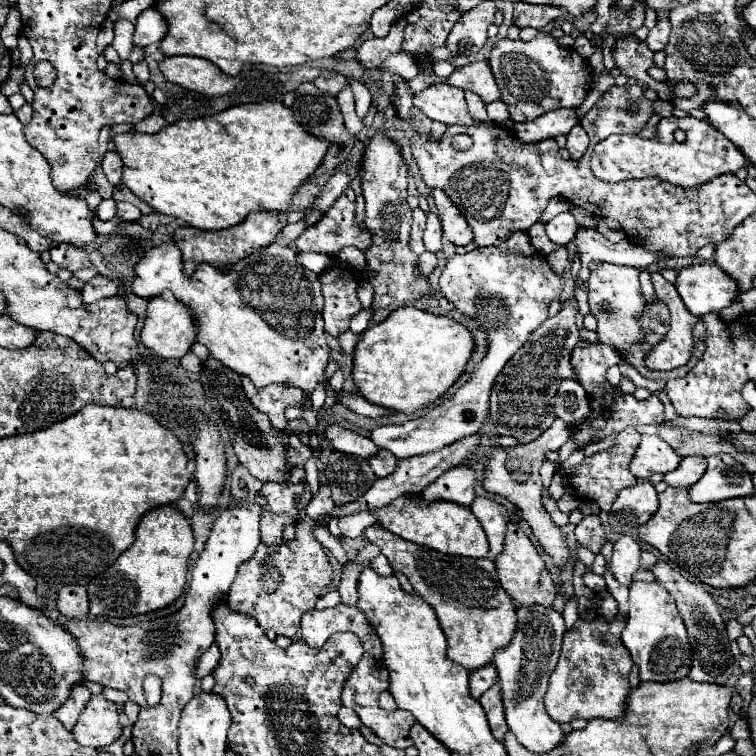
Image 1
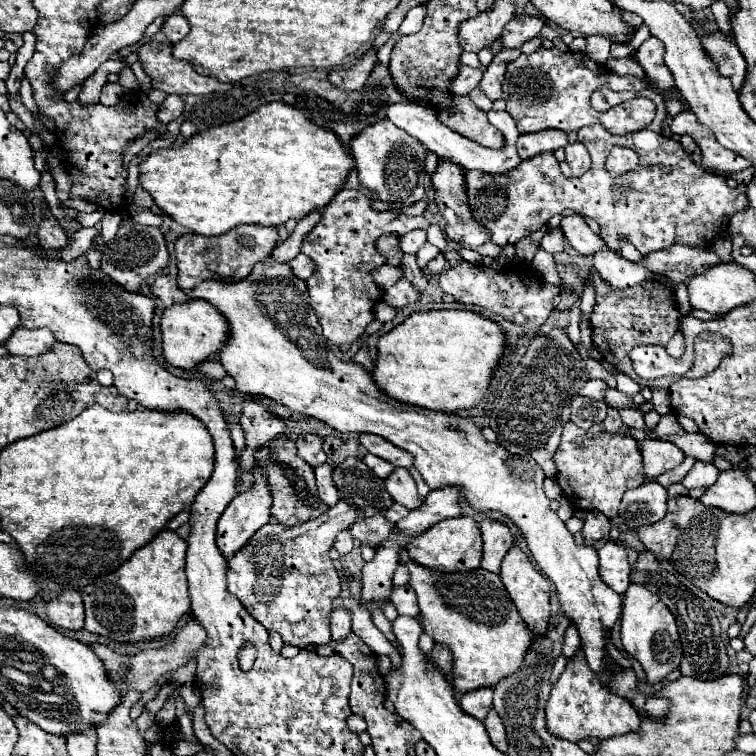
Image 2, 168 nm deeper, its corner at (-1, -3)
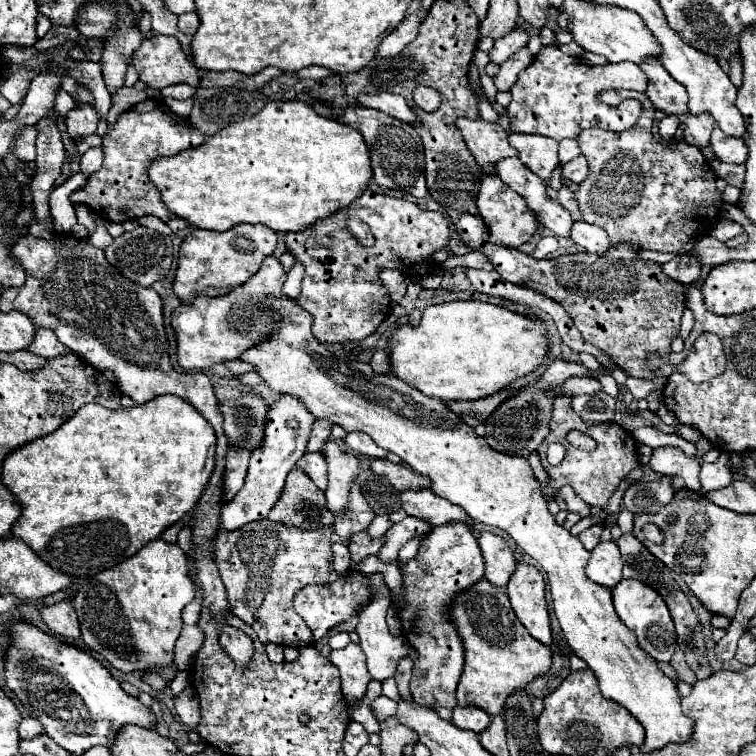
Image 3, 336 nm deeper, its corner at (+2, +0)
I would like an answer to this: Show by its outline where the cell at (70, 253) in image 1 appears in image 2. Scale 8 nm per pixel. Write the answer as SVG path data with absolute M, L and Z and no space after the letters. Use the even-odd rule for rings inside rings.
M46 210L42 224L38 228L38 240L40 246L46 250L60 250L68 244L68 236L64 232L64 228L58 224L58 220Z

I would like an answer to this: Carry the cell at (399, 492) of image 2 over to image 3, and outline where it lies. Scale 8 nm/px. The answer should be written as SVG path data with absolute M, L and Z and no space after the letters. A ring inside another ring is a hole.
M431 489L401 491L401 505L407 515L429 521L433 527L443 525L443 523L451 523L451 521L469 523L469 517L461 507L431 493Z

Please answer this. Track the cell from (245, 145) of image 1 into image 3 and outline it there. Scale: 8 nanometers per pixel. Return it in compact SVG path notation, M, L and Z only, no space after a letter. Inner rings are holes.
M269 101L259 113L255 113L253 117L247 117L243 119L241 123L237 125L227 125L225 129L217 131L213 137L207 137L197 149L189 149L189 151L181 151L173 157L161 157L161 159L155 159L149 167L149 179L151 183L157 187L157 191L161 193L161 199L165 203L165 207L175 213L177 217L185 219L187 223L191 223L193 227L199 227L199 229L209 229L209 231L227 231L239 223L261 223L269 229L275 229L275 231L283 231L283 233L289 233L289 231L301 231L309 225L313 225L317 219L321 217L329 217L333 215L335 211L347 207L353 199L357 199L365 189L367 189L367 183L371 179L371 165L369 165L369 149L365 147L365 141L361 137L359 131L353 131L345 125L339 125L331 119L325 119L321 115L317 115L311 107L307 107L305 103L301 101Z

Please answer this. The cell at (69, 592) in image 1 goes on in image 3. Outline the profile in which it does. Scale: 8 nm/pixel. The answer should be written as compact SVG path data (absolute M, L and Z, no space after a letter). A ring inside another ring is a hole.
M59 601L57 605L43 605L41 617L53 633L59 633L63 637L73 637L73 639L79 637L77 613L71 601Z

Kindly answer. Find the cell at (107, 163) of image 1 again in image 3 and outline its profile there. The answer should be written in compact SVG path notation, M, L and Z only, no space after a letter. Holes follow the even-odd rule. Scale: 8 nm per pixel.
M179 83L179 85L169 85L169 87L161 89L161 95L171 97L171 99L191 99L195 95L195 89L185 83Z

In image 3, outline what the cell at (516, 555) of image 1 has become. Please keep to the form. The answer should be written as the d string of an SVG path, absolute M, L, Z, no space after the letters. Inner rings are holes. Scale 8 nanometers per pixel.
M517 563L509 583L507 595L511 607L525 629L541 643L551 645L551 627L545 601L545 581L537 567L527 563Z

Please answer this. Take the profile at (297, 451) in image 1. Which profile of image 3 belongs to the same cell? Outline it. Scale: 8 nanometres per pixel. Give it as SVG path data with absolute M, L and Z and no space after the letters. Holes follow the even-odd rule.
M317 419L313 423L313 429L311 429L311 435L309 435L309 443L307 443L307 451L321 451L325 441L329 439L329 433L331 433L331 421L325 421L325 419Z

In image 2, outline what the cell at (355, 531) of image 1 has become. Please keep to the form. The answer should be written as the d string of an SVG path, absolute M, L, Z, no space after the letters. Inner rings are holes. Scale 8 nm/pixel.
M344 530L344 532L340 532L340 534L336 536L334 548L336 548L338 554L348 554L348 552L354 548L354 544L352 544L352 536L350 536L348 530Z

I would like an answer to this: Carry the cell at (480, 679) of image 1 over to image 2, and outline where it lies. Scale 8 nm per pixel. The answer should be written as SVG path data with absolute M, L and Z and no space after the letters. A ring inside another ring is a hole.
M478 688L476 692L466 692L458 700L460 708L474 716L476 720L484 720L488 710L492 708L492 690L490 688Z

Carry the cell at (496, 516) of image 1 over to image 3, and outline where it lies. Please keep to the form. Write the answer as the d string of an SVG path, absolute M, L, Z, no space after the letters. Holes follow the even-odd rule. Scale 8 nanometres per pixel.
M483 531L479 537L479 547L485 559L485 579L497 587L505 587L511 573L515 571L515 557L511 547L501 535Z

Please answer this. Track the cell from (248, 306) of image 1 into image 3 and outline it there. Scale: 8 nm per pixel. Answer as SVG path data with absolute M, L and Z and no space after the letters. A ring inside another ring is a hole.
M285 295L265 297L265 299L269 301L273 313L281 317L281 321L275 323L273 333L265 341L247 349L239 359L255 367L253 371L261 375L263 383L271 391L279 395L297 397L297 401L301 401L309 409L309 413L313 413L317 419L329 419L331 423L341 425L345 431L367 433L377 445L399 455L415 473L429 477L431 481L429 489L433 493L463 507L471 519L507 531L513 537L513 541L527 555L531 555L541 565L541 569L547 573L551 595L553 595L553 611L559 619L559 625L563 629L563 635L571 651L579 655L589 665L589 669L595 673L601 693L607 699L613 699L615 703L623 705L643 725L645 741L639 749L643 753L649 753L673 741L687 741L693 731L693 721L685 717L681 711L675 683L657 669L657 661L651 655L639 649L635 635L617 617L613 609L613 601L611 601L611 589L605 589L589 581L589 577L585 575L589 551L585 551L581 541L573 537L563 525L557 525L555 517L547 509L547 501L541 493L541 483L535 479L529 461L499 453L493 447L489 447L485 437L475 435L473 427L463 423L461 417L455 415L441 399L431 399L423 393L417 393L417 389L409 387L407 383L397 379L393 373L391 375L373 373L373 369L367 363L361 363L349 357L339 357L333 351L329 351L321 341L313 337L311 333L313 317L297 301Z

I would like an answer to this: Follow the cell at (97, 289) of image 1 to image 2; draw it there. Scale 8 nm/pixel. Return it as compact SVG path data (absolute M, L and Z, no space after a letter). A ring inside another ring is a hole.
M126 220L120 222L116 238L106 244L100 261L100 268L128 292L138 292L148 276L164 270L166 266L168 266L168 248L164 234L158 228L128 224Z

